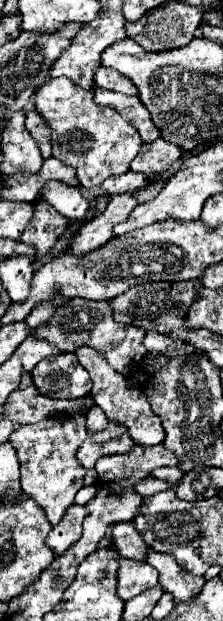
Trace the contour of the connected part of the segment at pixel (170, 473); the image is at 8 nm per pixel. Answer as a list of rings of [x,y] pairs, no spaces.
[[[172,466],[172,468],[156,468],[156,472],[152,472],[152,476],[166,480],[166,482],[176,482],[184,476],[184,472],[178,466]]]

